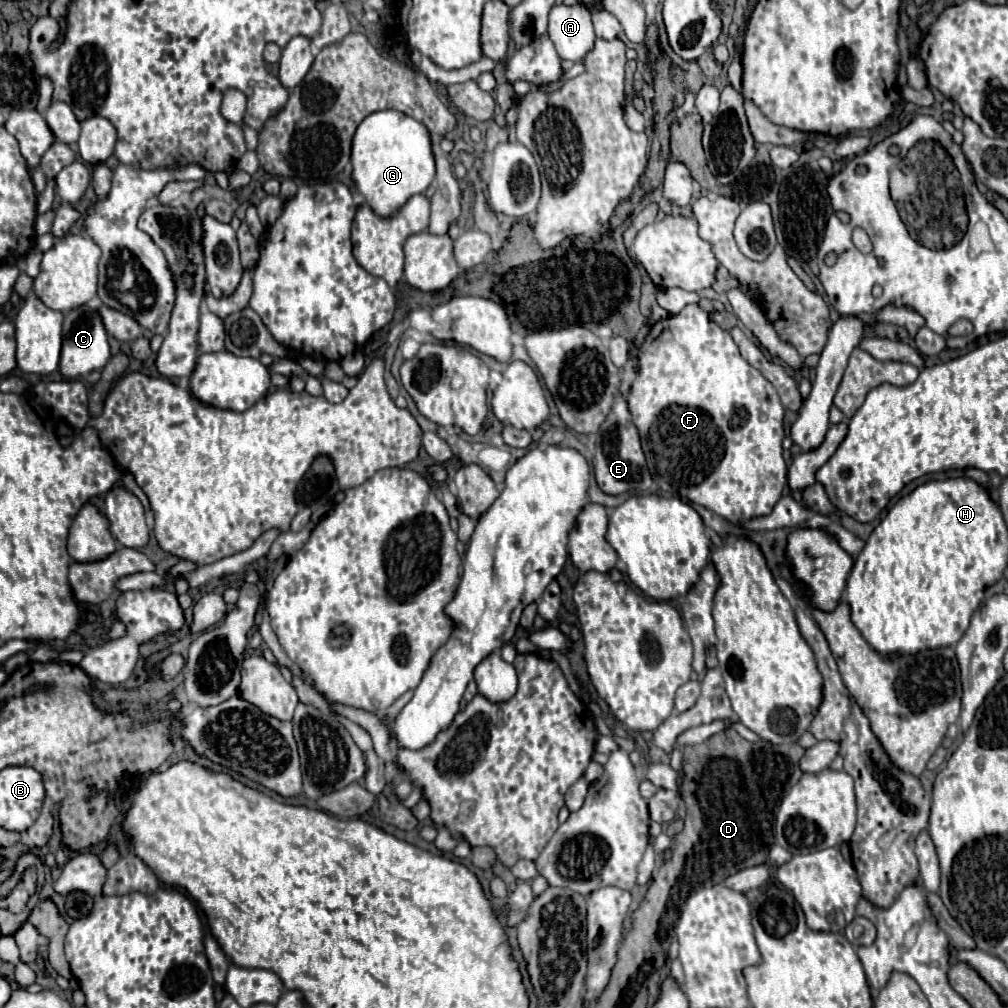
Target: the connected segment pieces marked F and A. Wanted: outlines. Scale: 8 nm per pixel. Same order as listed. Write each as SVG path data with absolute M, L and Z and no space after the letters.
M697 304L651 326L639 348L639 370L627 394L633 424L639 430L653 480L667 494L681 496L729 522L751 520L773 510L787 486L783 460L783 404L773 384L741 358L731 334L719 328Z
M553 6L549 12L549 38L561 60L581 62L593 48L595 30L585 6Z

